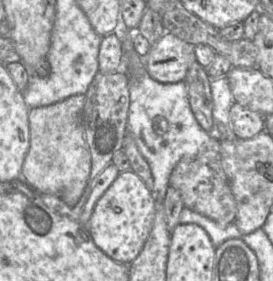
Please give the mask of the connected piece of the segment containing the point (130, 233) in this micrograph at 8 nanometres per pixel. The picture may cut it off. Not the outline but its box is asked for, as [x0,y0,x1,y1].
[89,170,156,264]

